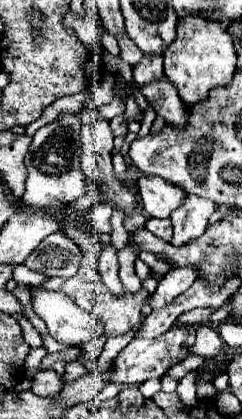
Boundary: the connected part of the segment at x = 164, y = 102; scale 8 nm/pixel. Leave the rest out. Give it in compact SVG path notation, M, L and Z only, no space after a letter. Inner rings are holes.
M166 79L152 81L150 85L142 87L140 91L148 99L148 103L154 107L156 115L164 117L166 125L174 125L180 129L186 127L184 105L182 105L176 89L170 85L170 81L166 81Z

